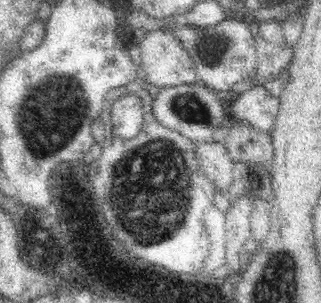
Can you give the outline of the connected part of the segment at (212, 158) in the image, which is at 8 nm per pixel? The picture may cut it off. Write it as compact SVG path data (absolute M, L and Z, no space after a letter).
M197 142L195 154L208 180L211 180L217 190L228 196L229 188L233 184L233 169L236 162L229 156L229 151L223 143Z

